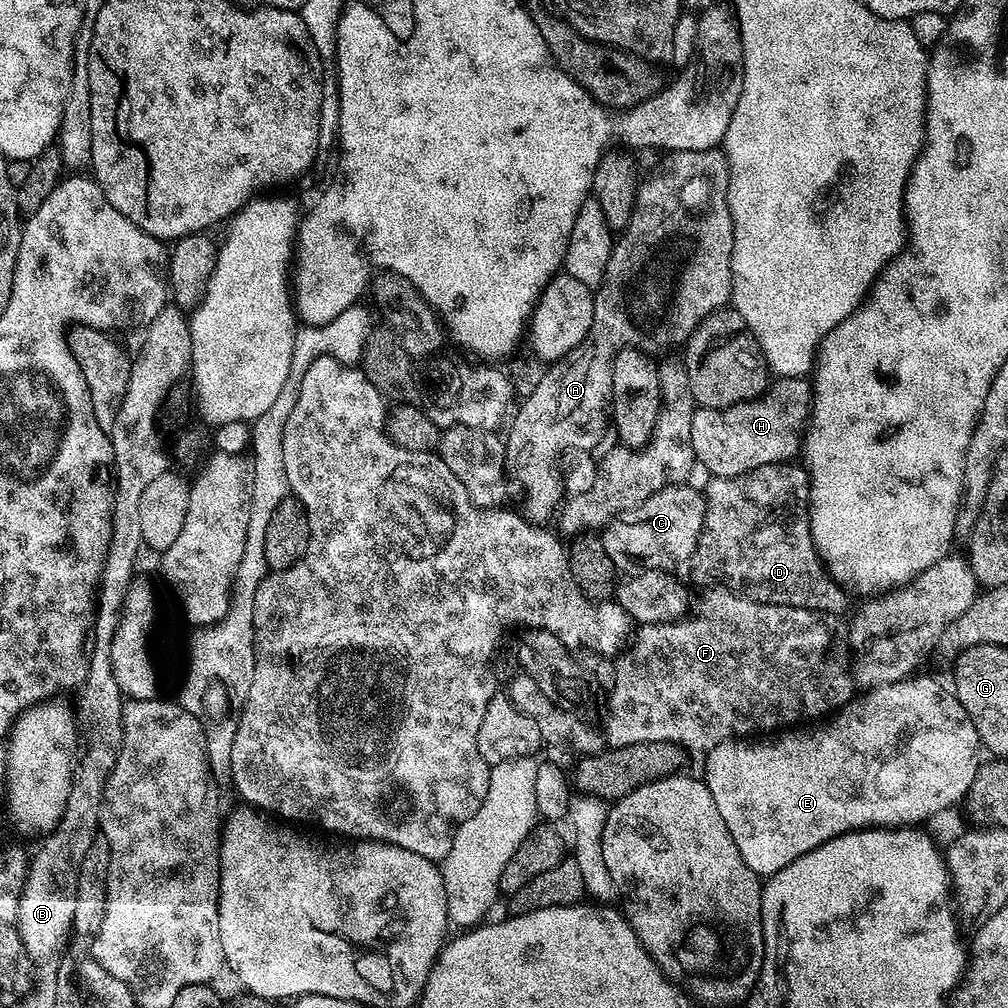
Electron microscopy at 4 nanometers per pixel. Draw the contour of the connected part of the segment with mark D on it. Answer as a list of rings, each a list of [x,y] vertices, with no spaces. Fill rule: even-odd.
[[[796,462],[782,464],[767,464],[758,466],[758,470],[750,470],[741,476],[713,476],[707,481],[709,484],[702,488],[704,498],[704,528],[696,543],[696,549],[692,551],[690,569],[692,568],[692,580],[703,586],[719,586],[729,588],[732,592],[739,592],[741,596],[747,596],[750,600],[757,600],[763,604],[777,604],[778,606],[790,606],[791,608],[805,608],[817,614],[824,612],[840,612],[844,603],[850,600],[849,593],[845,592],[832,575],[824,567],[824,561],[816,553],[816,547],[810,534],[810,522],[808,521],[808,472]]]

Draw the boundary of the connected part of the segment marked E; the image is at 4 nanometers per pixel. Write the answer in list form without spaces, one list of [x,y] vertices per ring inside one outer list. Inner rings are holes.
[[[919,676],[865,691],[861,695],[864,696],[861,700],[859,698],[849,700],[843,708],[815,726],[796,726],[791,730],[769,735],[767,738],[733,738],[714,746],[712,751],[703,757],[702,779],[708,785],[710,794],[714,794],[714,806],[718,806],[718,814],[722,814],[722,822],[726,822],[726,830],[730,830],[730,838],[734,838],[734,846],[738,846],[738,854],[742,854],[746,866],[750,866],[750,870],[754,870],[757,876],[761,878],[772,876],[790,862],[794,862],[794,858],[802,858],[802,854],[847,832],[859,832],[866,828],[920,826],[923,825],[923,820],[946,811],[951,804],[959,805],[965,799],[982,763],[980,736],[976,733],[974,722],[960,705],[960,699],[955,691],[948,689],[947,692],[938,681],[931,680],[928,676]]]

